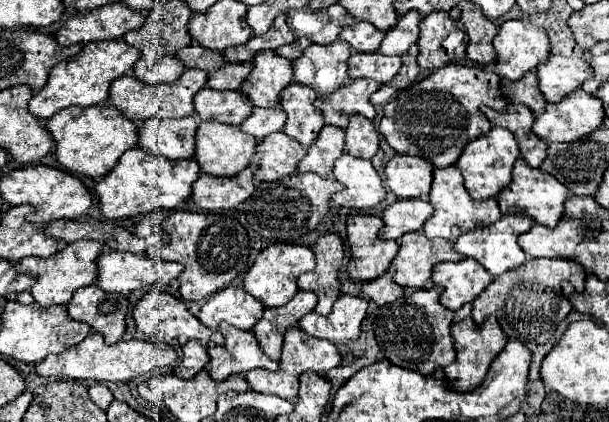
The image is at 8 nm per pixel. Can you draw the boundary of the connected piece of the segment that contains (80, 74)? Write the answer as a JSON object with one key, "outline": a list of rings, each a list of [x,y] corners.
{"outline":[[[103,40],[103,42],[89,42],[83,46],[83,50],[71,58],[59,62],[45,84],[45,88],[35,94],[29,102],[29,112],[35,118],[51,118],[55,112],[67,106],[95,106],[99,102],[105,102],[109,96],[109,84],[131,72],[133,64],[139,60],[139,50],[125,44],[123,40]]]}

